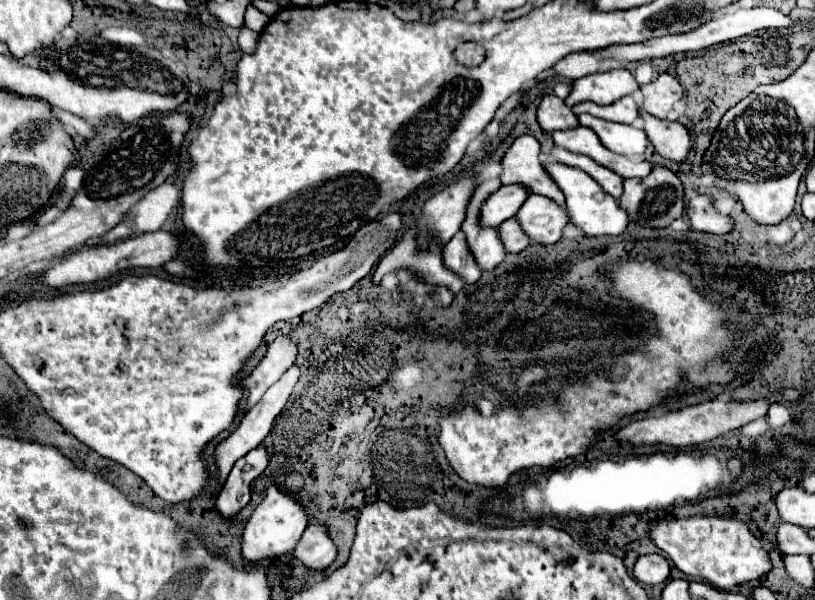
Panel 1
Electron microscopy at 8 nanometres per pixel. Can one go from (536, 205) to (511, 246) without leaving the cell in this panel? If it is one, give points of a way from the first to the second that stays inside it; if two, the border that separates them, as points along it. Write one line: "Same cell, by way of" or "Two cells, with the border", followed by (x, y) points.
Two cells, with the border (516, 217), (518, 219), (518, 224), (521, 224), (523, 231), (525, 231), (525, 233), (530, 237), (531, 240)

